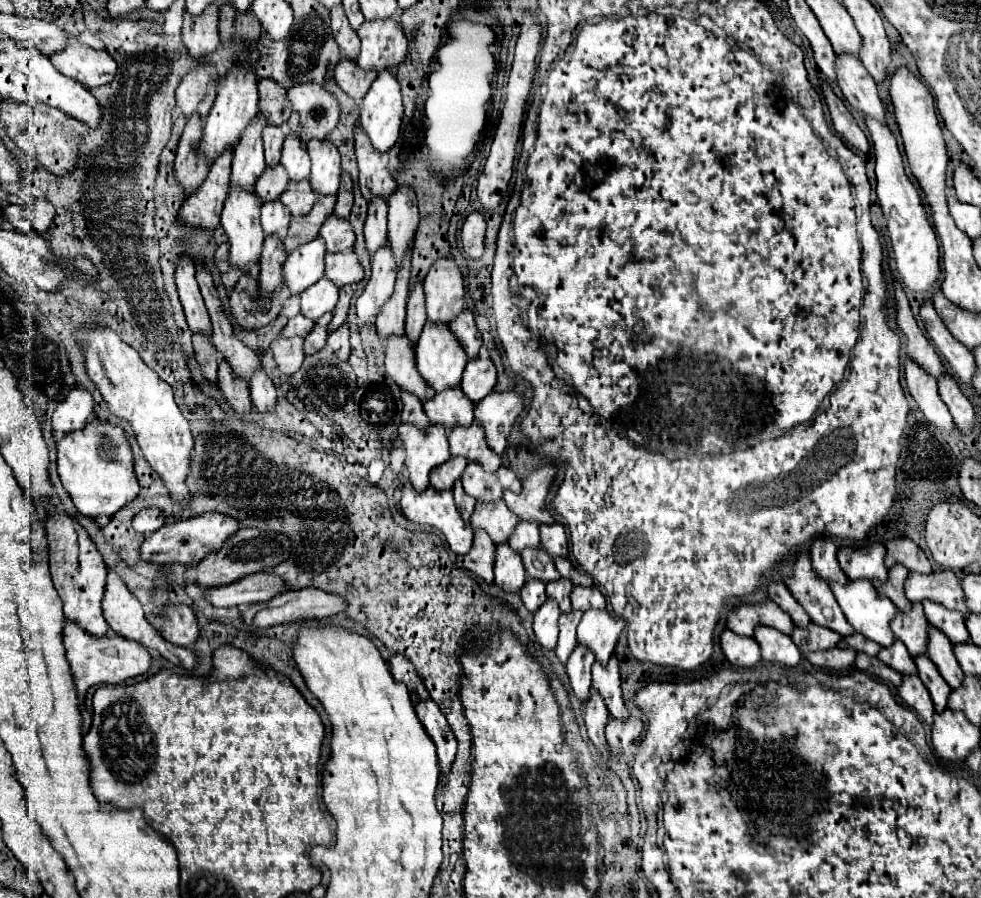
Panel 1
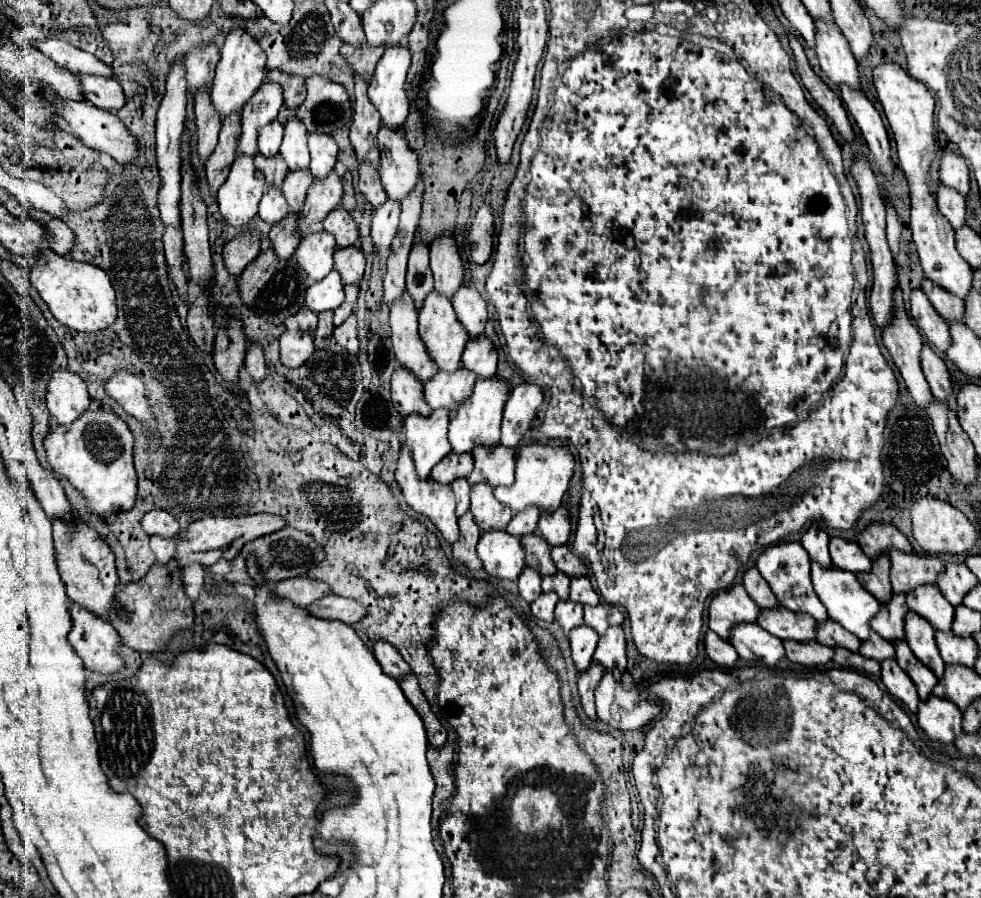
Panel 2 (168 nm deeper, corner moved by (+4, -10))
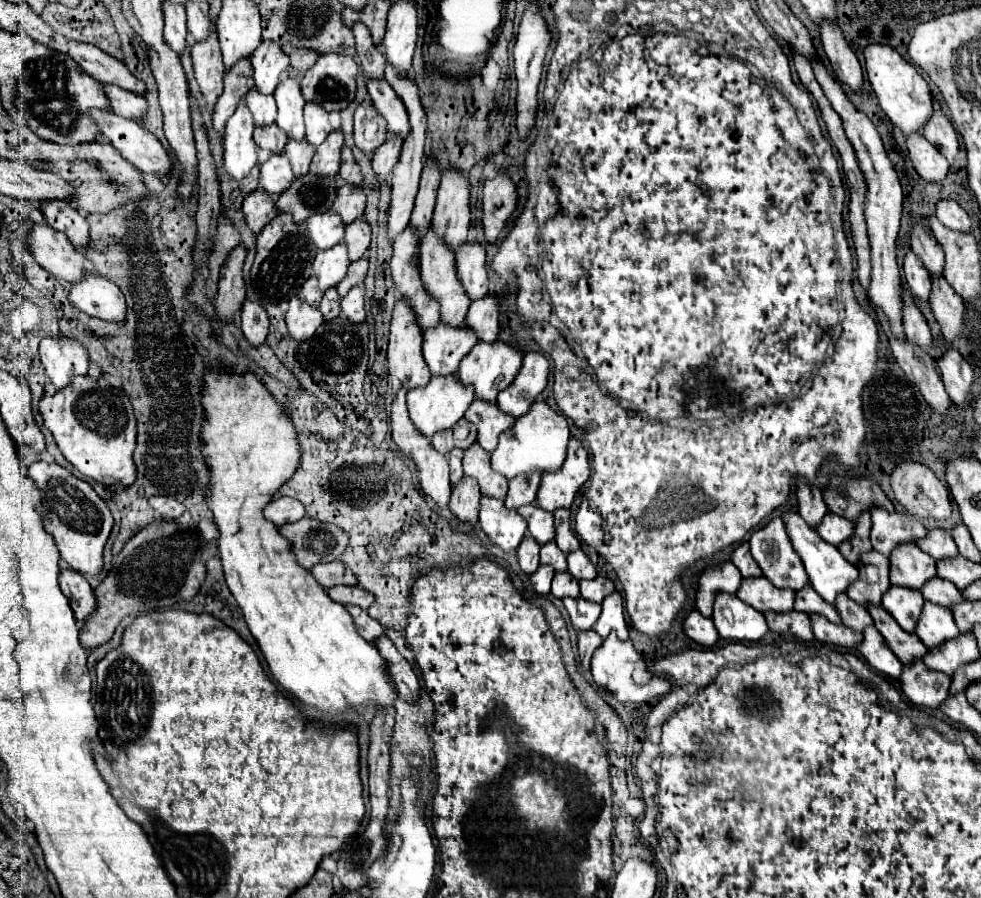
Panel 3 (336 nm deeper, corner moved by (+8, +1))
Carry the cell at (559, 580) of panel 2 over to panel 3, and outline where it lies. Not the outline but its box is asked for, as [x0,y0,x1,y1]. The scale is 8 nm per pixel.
[541,541,567,571]

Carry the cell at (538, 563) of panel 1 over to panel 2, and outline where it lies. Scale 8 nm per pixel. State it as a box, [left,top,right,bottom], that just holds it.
[521,532,557,576]

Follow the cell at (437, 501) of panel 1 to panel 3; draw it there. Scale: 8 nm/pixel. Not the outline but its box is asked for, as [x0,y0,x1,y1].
[391,389,451,507]

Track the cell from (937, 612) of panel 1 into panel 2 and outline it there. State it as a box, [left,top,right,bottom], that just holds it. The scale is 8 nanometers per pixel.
[905,584,953,632]

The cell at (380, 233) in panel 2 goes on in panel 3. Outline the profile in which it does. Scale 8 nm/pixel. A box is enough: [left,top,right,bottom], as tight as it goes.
[371,139,401,183]

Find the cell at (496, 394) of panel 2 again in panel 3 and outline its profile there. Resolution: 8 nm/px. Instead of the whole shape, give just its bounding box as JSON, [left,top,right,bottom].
[459,341,523,403]

